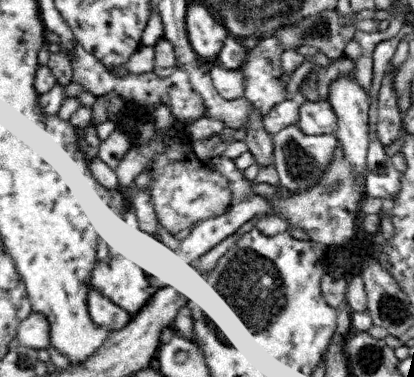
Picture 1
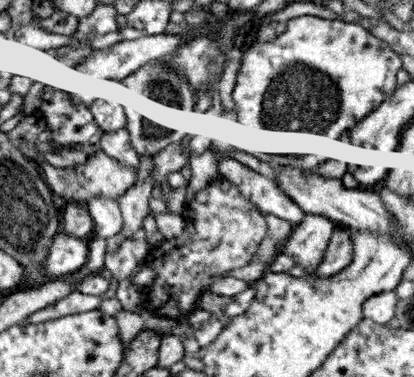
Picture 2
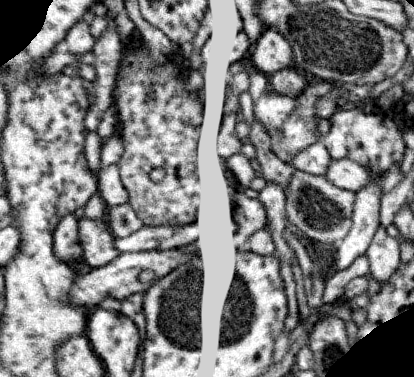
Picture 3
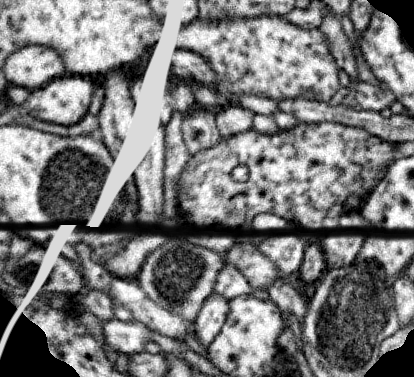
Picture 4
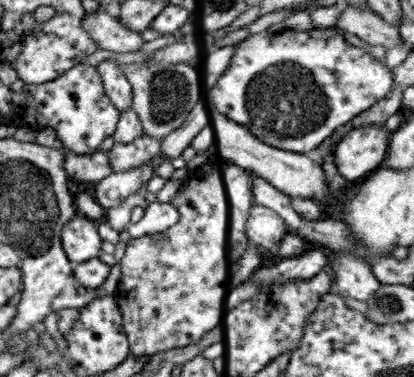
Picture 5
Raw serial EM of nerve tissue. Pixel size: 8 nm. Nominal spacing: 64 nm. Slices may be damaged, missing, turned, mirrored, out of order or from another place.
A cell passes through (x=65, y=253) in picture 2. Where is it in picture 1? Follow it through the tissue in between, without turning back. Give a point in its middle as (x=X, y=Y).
(x=206, y=34)

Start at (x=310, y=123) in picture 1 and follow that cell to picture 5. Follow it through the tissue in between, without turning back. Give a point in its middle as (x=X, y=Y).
(x=118, y=91)

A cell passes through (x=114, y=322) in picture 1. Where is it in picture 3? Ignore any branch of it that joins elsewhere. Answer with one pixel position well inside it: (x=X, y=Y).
(x=67, y=249)

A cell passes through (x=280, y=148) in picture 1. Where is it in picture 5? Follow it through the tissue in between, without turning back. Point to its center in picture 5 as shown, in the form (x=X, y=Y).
(x=164, y=94)

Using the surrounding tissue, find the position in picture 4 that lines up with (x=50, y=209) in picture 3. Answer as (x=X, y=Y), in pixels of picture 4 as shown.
(x=209, y=50)

